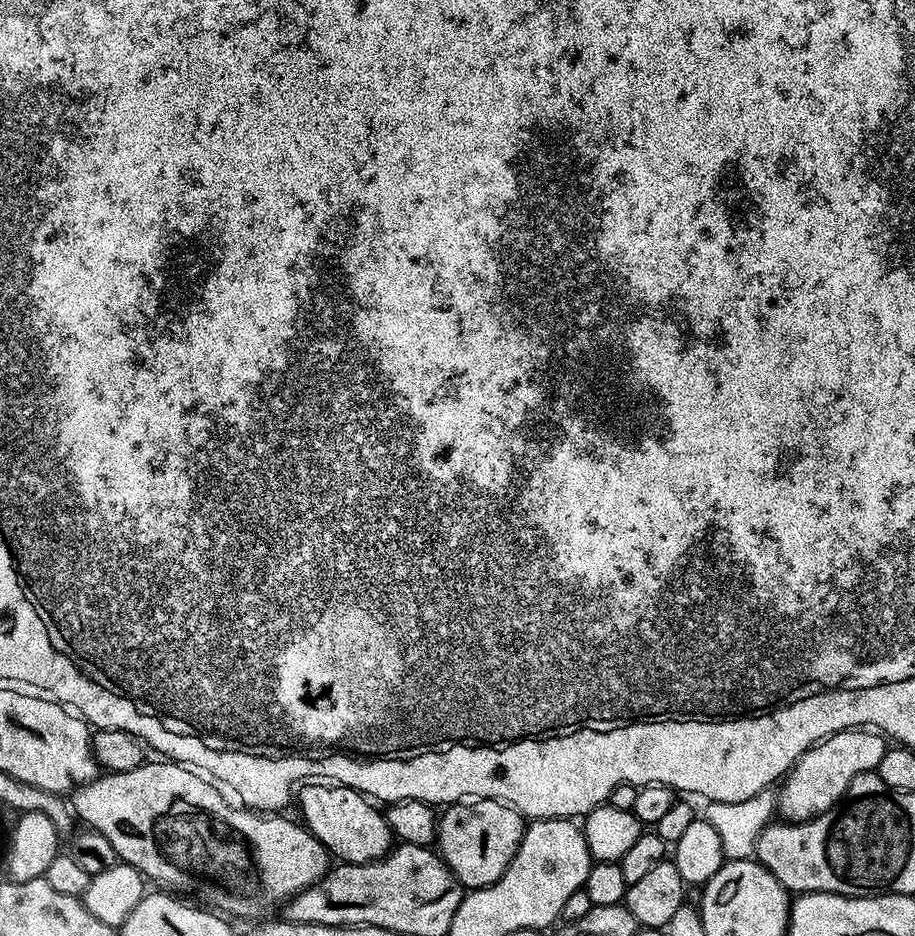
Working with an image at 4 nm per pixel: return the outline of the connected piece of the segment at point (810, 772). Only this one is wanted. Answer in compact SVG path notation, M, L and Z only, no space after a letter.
M870 728L848 729L812 745L799 757L789 772L784 788L778 792L778 808L787 821L803 823L830 809L844 796L850 782L862 772L875 771L882 754L888 749L887 739Z

